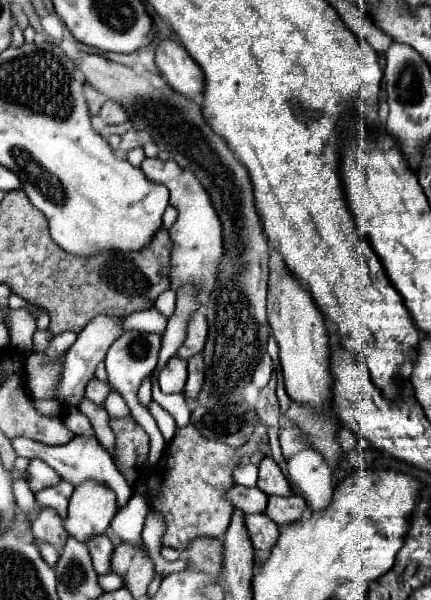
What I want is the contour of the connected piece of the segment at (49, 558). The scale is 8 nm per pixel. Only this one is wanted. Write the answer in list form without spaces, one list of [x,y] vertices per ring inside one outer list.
[[[35,541],[35,545],[39,547],[41,557],[47,561],[47,565],[55,567],[55,563],[57,563],[57,559],[59,559],[59,551],[57,551],[57,547],[51,547],[49,543],[43,543],[43,541]]]

